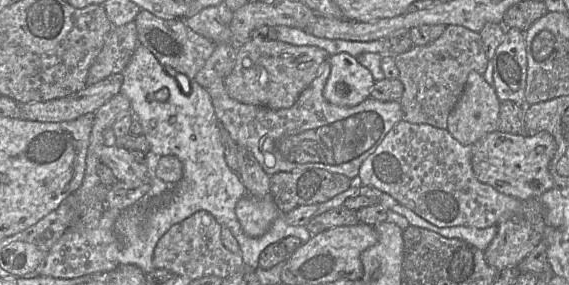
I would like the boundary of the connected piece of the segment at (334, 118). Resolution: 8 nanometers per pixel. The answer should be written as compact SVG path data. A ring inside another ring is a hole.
M326 60L322 64L322 72L303 90L294 105L284 109L245 104L231 98L225 88L225 78L217 78L206 89L211 96L215 114L221 125L237 145L247 148L254 155L268 175L281 171L320 168L354 180L359 175L364 160L375 151L390 129L402 120L402 107L399 101L383 102L372 97L353 107L331 104L323 96L330 69L330 64Z

